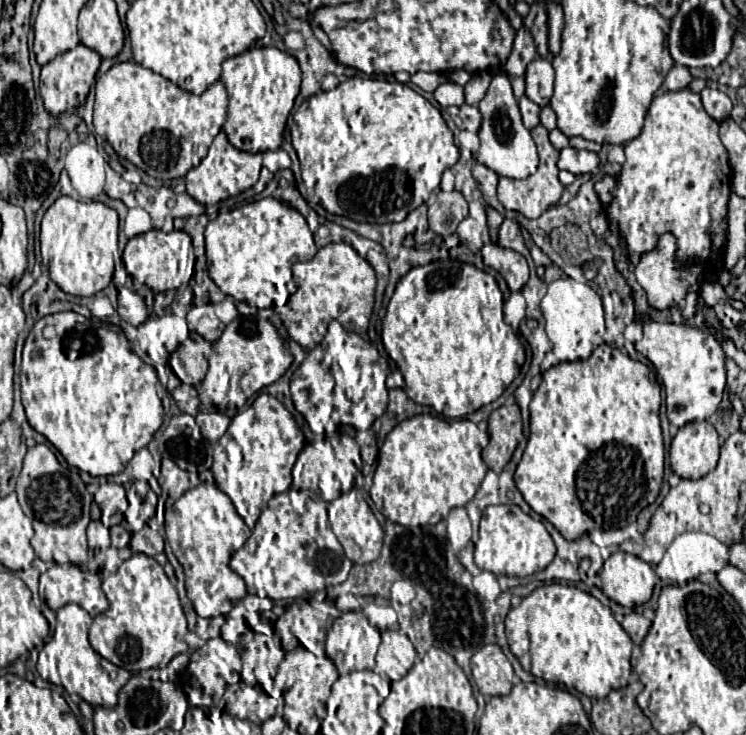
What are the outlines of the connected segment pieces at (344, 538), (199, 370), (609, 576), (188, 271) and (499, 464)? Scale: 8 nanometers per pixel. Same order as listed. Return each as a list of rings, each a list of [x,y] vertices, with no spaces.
[[[353,488],[353,490],[341,494],[339,498],[335,498],[333,502],[329,502],[329,522],[331,522],[331,528],[337,536],[337,540],[341,542],[341,546],[345,550],[345,556],[351,562],[369,564],[379,558],[381,548],[383,548],[383,528],[357,488]]]
[[[191,332],[189,338],[174,351],[169,365],[182,383],[199,386],[207,374],[207,360],[211,354],[211,342]]]
[[[623,550],[613,552],[601,570],[601,590],[613,602],[633,608],[651,600],[657,574],[653,566]]]
[[[149,230],[127,242],[123,250],[123,262],[133,280],[147,284],[153,292],[165,292],[165,290],[179,288],[181,284],[187,284],[189,278],[193,277],[195,254],[191,238],[183,230],[173,230],[169,234],[161,230]]]
[[[517,404],[501,406],[489,416],[489,446],[483,450],[483,460],[493,472],[501,472],[511,460],[521,440],[521,410]]]

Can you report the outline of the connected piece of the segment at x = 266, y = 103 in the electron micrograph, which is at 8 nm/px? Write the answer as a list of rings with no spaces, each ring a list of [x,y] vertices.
[[[253,46],[249,50],[245,50],[243,54],[231,56],[223,62],[221,82],[225,84],[225,88],[229,92],[227,122],[223,124],[223,132],[227,134],[229,142],[235,148],[247,150],[247,152],[267,152],[267,150],[279,148],[283,142],[283,130],[285,130],[289,112],[295,104],[295,98],[297,98],[299,86],[301,86],[301,70],[299,70],[295,56],[289,52],[281,52],[275,46],[267,46],[267,48]]]

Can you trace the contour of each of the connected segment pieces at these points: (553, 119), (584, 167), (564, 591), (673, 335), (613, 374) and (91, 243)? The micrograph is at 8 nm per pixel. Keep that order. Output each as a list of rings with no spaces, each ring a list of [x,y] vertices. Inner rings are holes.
[[[545,106],[545,108],[541,110],[541,124],[543,124],[547,130],[557,128],[557,116],[555,116],[555,112],[553,112],[551,106]]]
[[[571,146],[561,150],[561,158],[557,162],[559,170],[567,170],[575,176],[579,174],[589,174],[599,166],[599,156],[589,150],[575,150]]]
[[[551,584],[537,588],[529,598],[523,598],[523,602],[517,608],[511,608],[511,612],[505,618],[505,632],[509,648],[519,658],[523,670],[537,678],[543,678],[545,682],[561,684],[568,690],[575,689],[593,700],[605,698],[611,690],[625,688],[629,682],[631,650],[633,650],[629,634],[613,618],[613,612],[609,607],[575,586]],[[549,648],[553,648],[553,656],[541,654],[547,652]]]
[[[647,322],[643,326],[643,338],[635,342],[635,348],[653,364],[661,376],[667,396],[667,416],[671,424],[681,428],[687,422],[711,418],[711,414],[719,408],[727,386],[725,352],[713,334],[687,324]]]
[[[601,344],[595,348],[591,358],[581,362],[561,362],[547,372],[543,372],[543,382],[533,394],[531,400],[531,436],[527,442],[527,448],[523,452],[523,458],[515,470],[515,484],[519,492],[523,494],[525,502],[543,518],[547,518],[567,540],[577,540],[583,534],[591,530],[617,530],[633,524],[643,508],[655,502],[661,482],[663,482],[663,462],[665,462],[665,446],[663,446],[663,434],[659,424],[659,408],[661,408],[661,386],[655,378],[655,374],[641,362],[631,360],[627,354],[609,348],[607,344]]]
[[[59,196],[41,222],[41,256],[51,280],[67,294],[93,296],[111,284],[113,254],[117,252],[119,216],[101,202],[79,202]]]

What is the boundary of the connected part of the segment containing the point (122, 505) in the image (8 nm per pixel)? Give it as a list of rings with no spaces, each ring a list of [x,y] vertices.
[[[115,482],[103,484],[95,494],[95,502],[101,508],[101,522],[107,528],[123,522],[123,514],[127,510],[127,498],[125,498],[125,488],[121,484]]]

